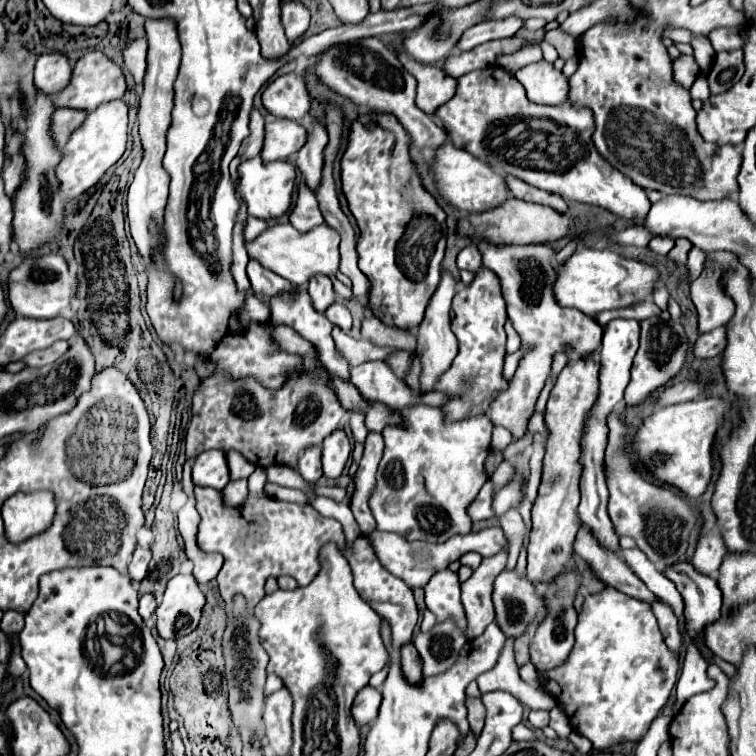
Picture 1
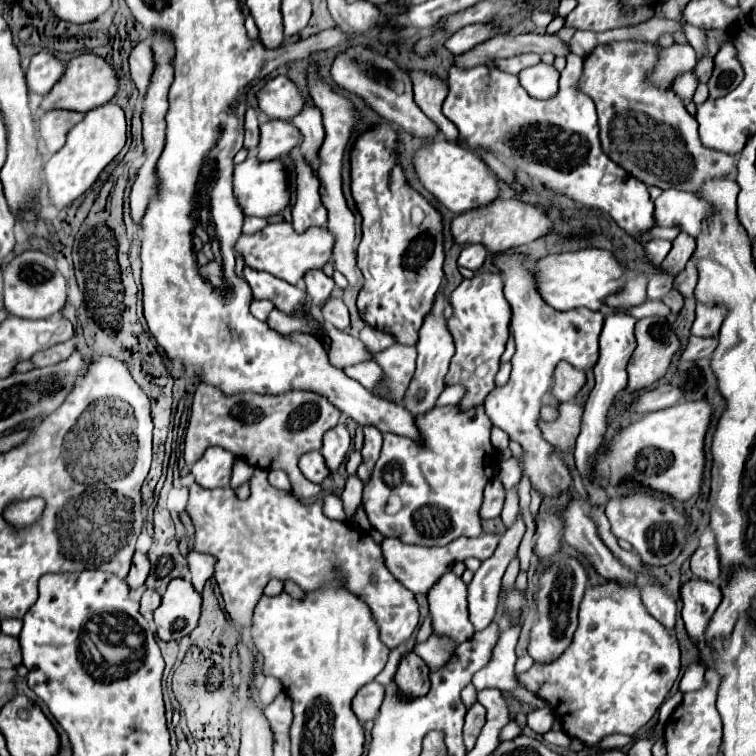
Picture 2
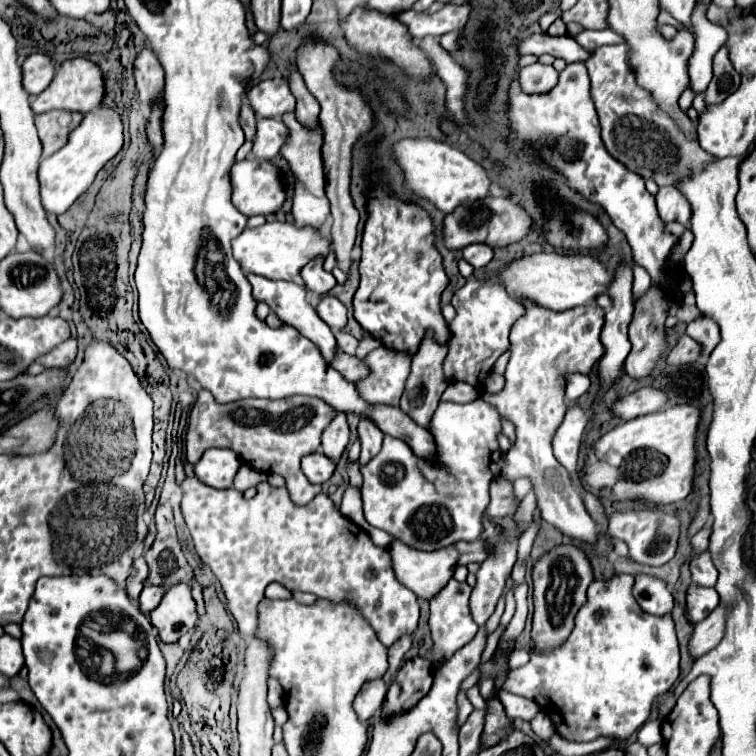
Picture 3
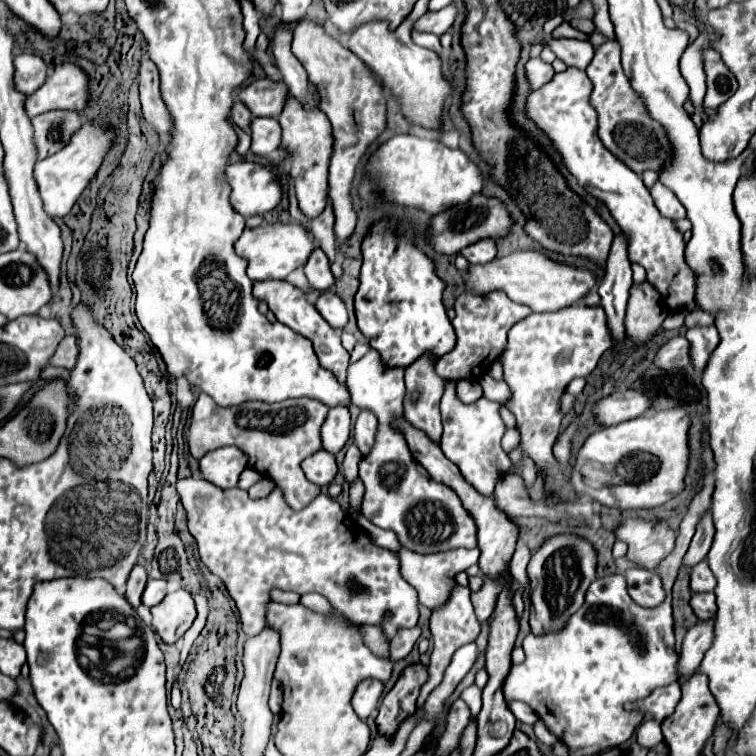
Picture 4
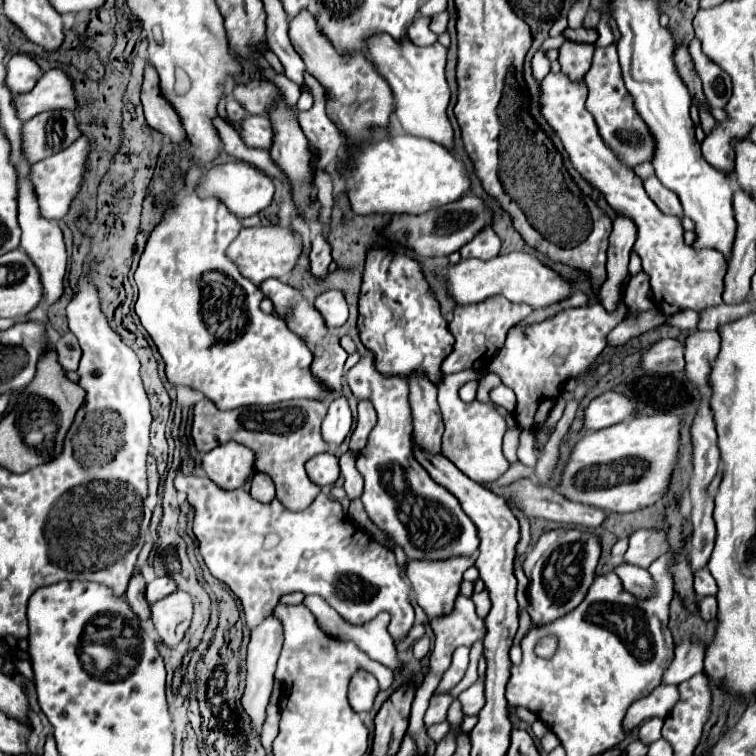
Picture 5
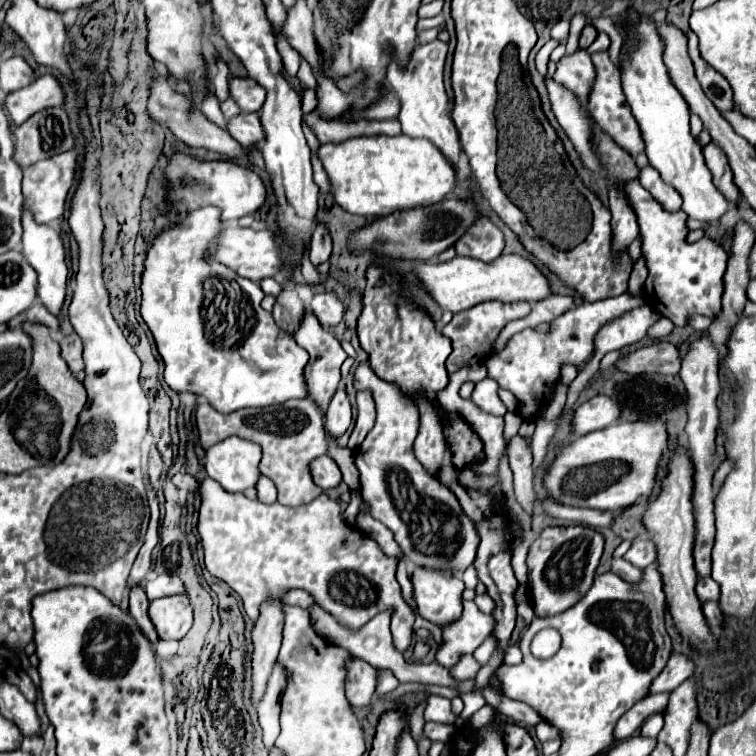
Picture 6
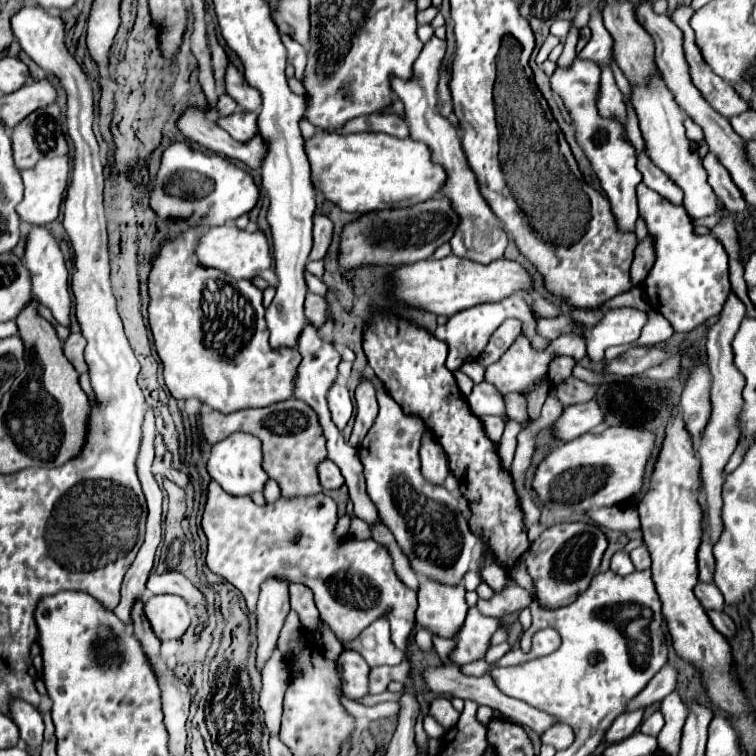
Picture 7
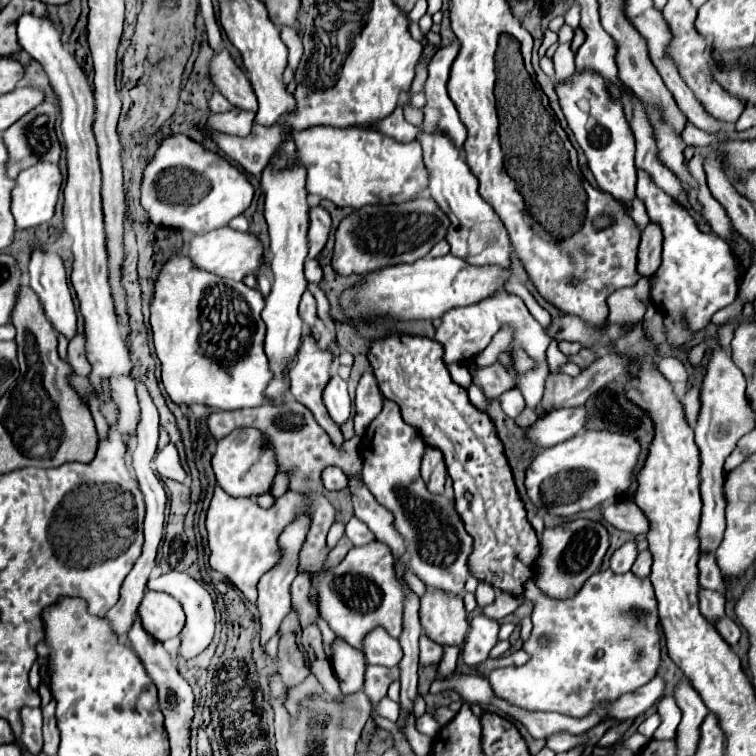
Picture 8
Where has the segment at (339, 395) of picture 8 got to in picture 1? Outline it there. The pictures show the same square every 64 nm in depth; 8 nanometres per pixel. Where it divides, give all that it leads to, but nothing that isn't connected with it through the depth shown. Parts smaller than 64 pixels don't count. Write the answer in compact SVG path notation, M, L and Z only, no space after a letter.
M342 428L334 430L322 444L322 464L326 478L338 478L350 458L352 444Z

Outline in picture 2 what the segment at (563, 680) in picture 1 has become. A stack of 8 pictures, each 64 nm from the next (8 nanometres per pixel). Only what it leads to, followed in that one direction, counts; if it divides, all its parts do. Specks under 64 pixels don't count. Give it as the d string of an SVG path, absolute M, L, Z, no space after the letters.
M608 580L606 584L586 588L586 596L580 604L578 628L568 650L552 662L534 662L530 670L516 674L516 678L528 692L550 704L554 716L558 716L570 738L578 738L584 744L594 746L608 734L634 736L640 732L666 700L666 694L674 686L678 674L680 648L676 632L664 628L656 618L644 612L638 588L624 586L618 580Z

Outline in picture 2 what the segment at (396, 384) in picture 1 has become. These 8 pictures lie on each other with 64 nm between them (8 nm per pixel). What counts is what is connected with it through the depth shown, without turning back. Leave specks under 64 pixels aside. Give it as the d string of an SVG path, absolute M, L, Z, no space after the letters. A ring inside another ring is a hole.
M366 360L366 362L358 362L354 366L346 366L344 368L344 374L350 376L352 380L360 382L364 388L368 390L374 390L374 386L378 384L378 380L382 378L382 372L380 372L380 366L374 364L372 360ZM446 386L444 392L440 394L438 404L440 406L448 406L448 404L454 404L456 406L460 402L460 398L464 398L464 394L466 394L466 388L464 386Z

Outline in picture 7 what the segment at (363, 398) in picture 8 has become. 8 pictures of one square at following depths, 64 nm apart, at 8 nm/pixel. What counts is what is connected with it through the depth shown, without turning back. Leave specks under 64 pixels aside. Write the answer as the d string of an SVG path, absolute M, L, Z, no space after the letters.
M364 378L356 388L356 422L350 436L350 444L358 446L360 440L366 436L368 428L374 424L378 416L378 402L376 402L376 388L374 384Z

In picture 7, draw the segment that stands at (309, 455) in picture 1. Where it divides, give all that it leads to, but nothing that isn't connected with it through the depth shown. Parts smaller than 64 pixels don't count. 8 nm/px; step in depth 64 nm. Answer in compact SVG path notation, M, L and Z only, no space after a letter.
M324 460L318 466L318 474L320 474L320 484L322 484L324 490L336 490L344 484L344 476L332 460Z

